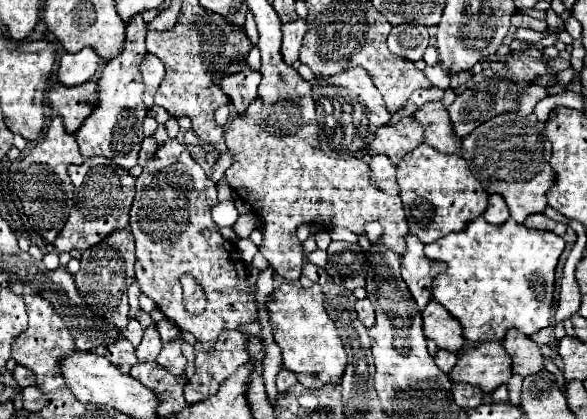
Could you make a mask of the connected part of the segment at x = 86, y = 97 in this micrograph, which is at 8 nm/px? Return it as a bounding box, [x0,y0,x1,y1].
[47,80,99,134]

